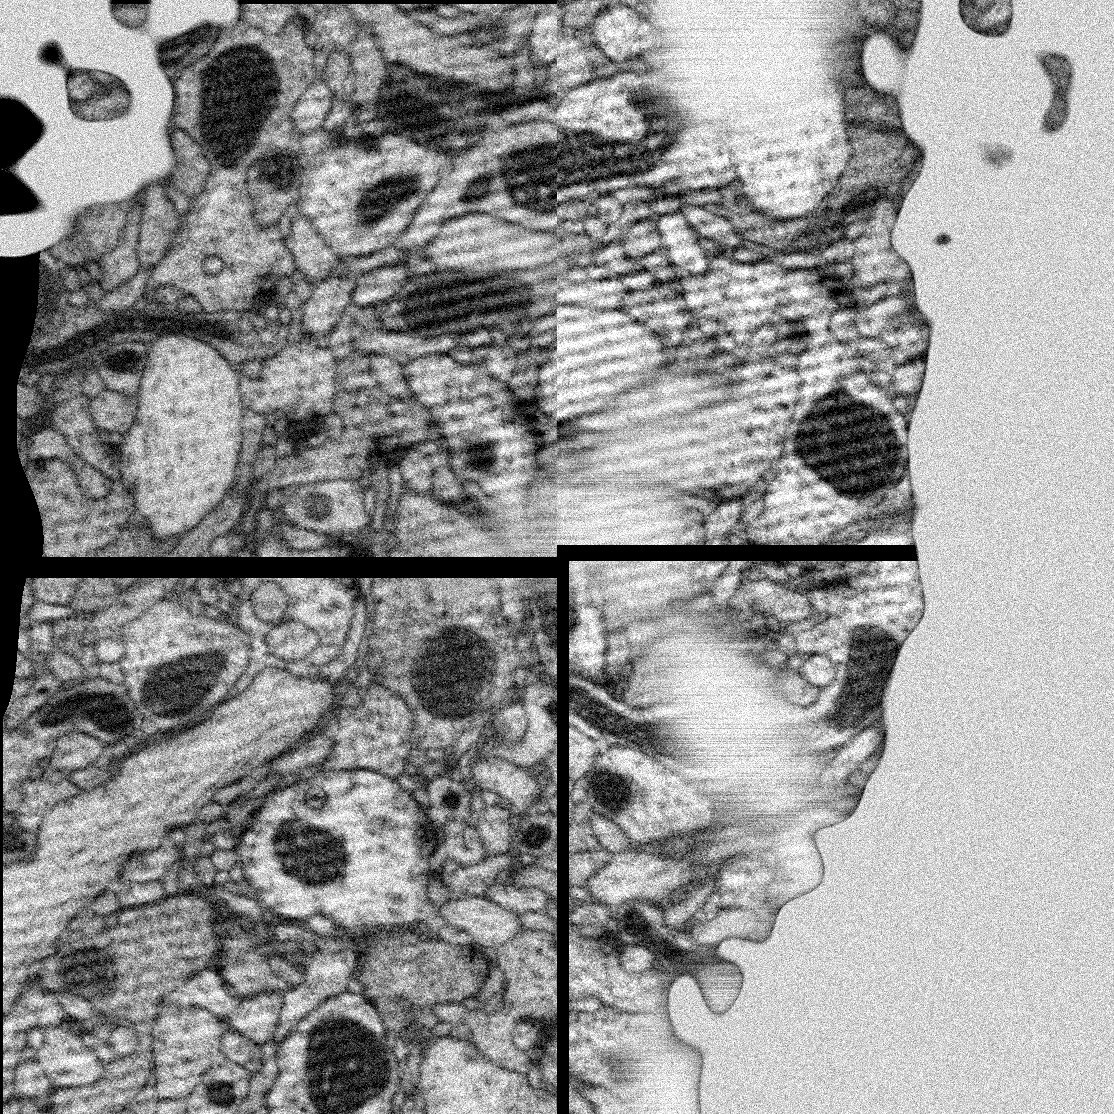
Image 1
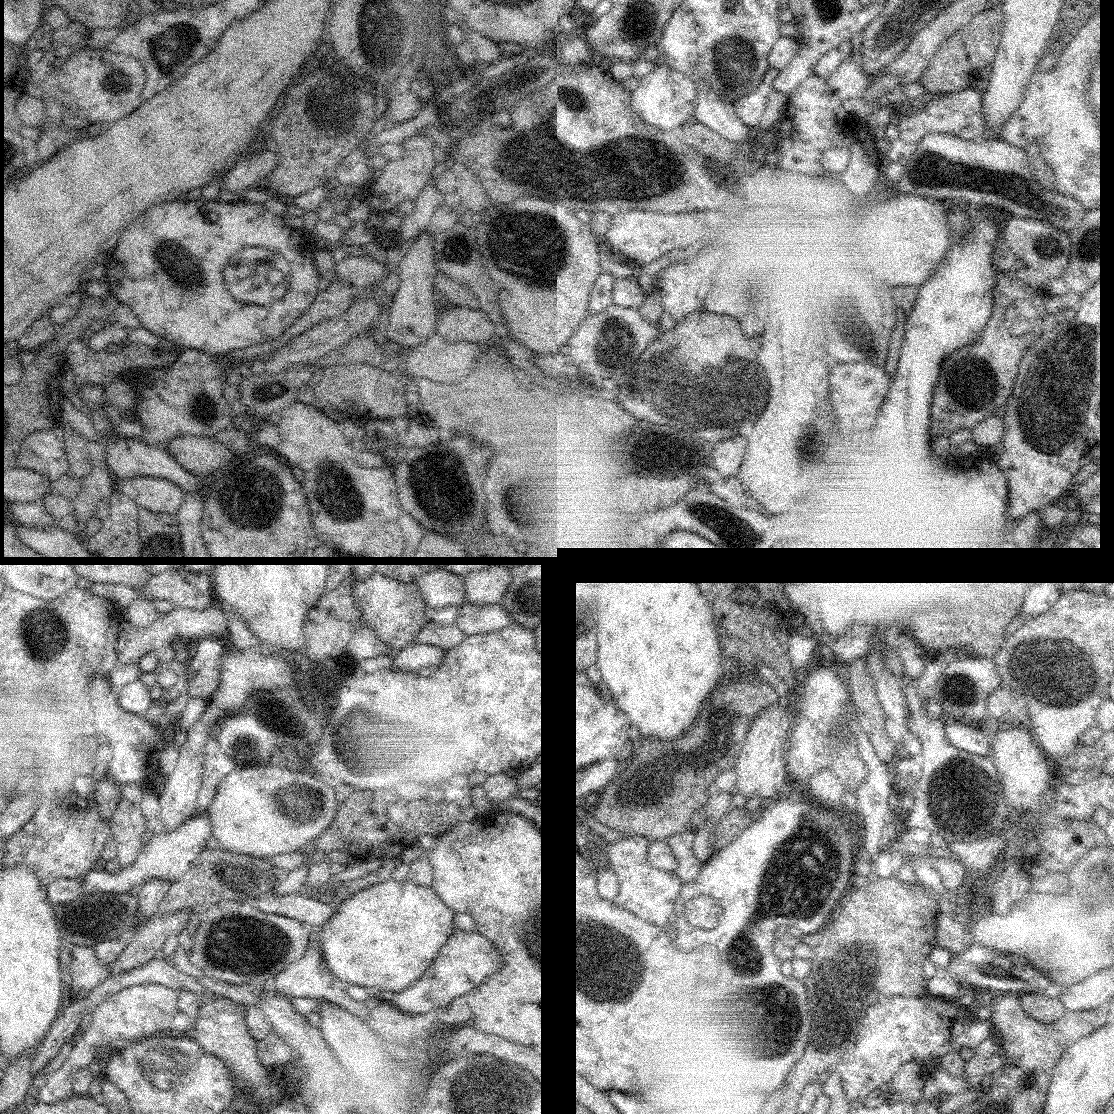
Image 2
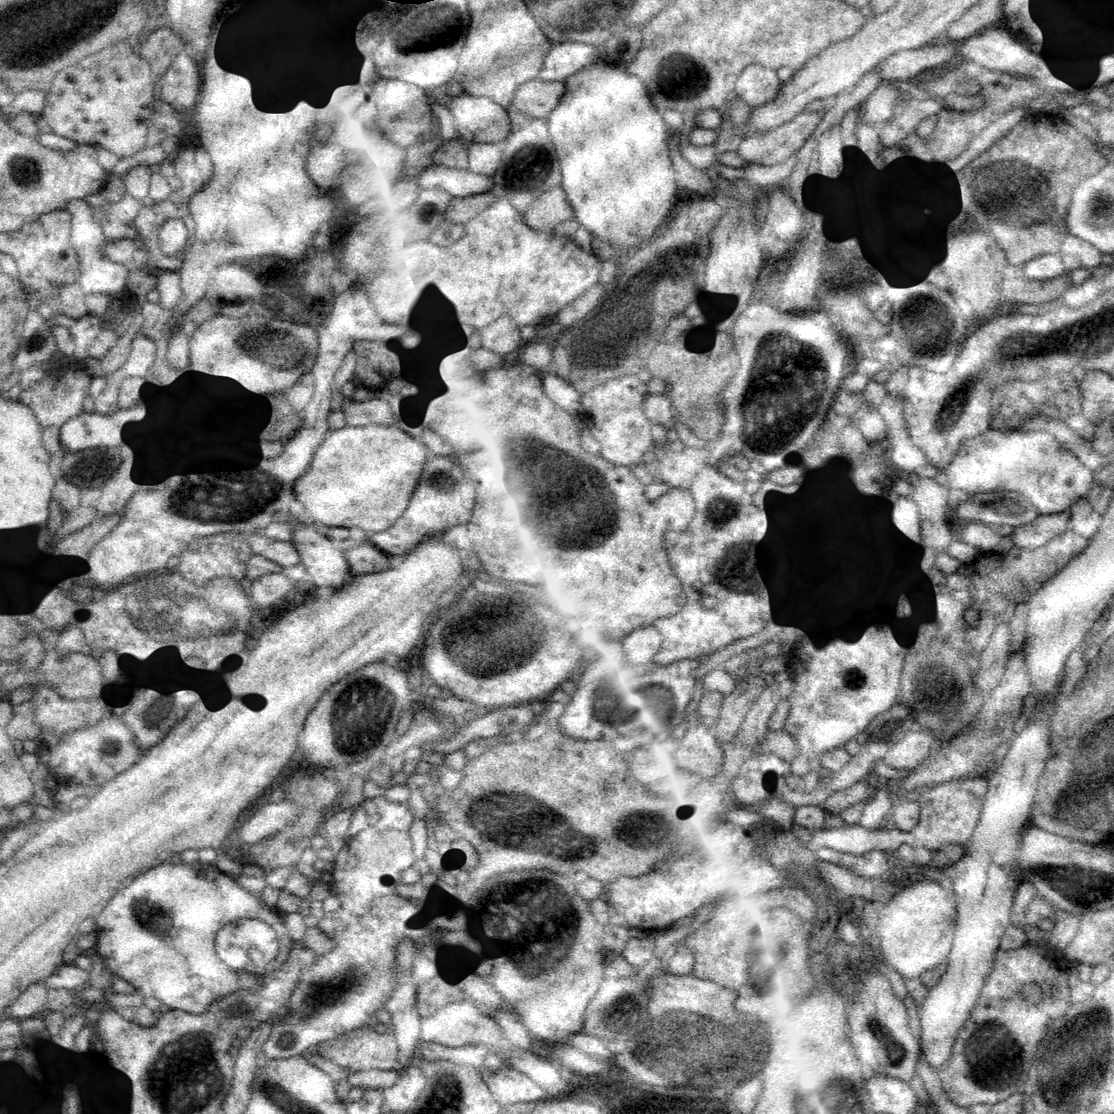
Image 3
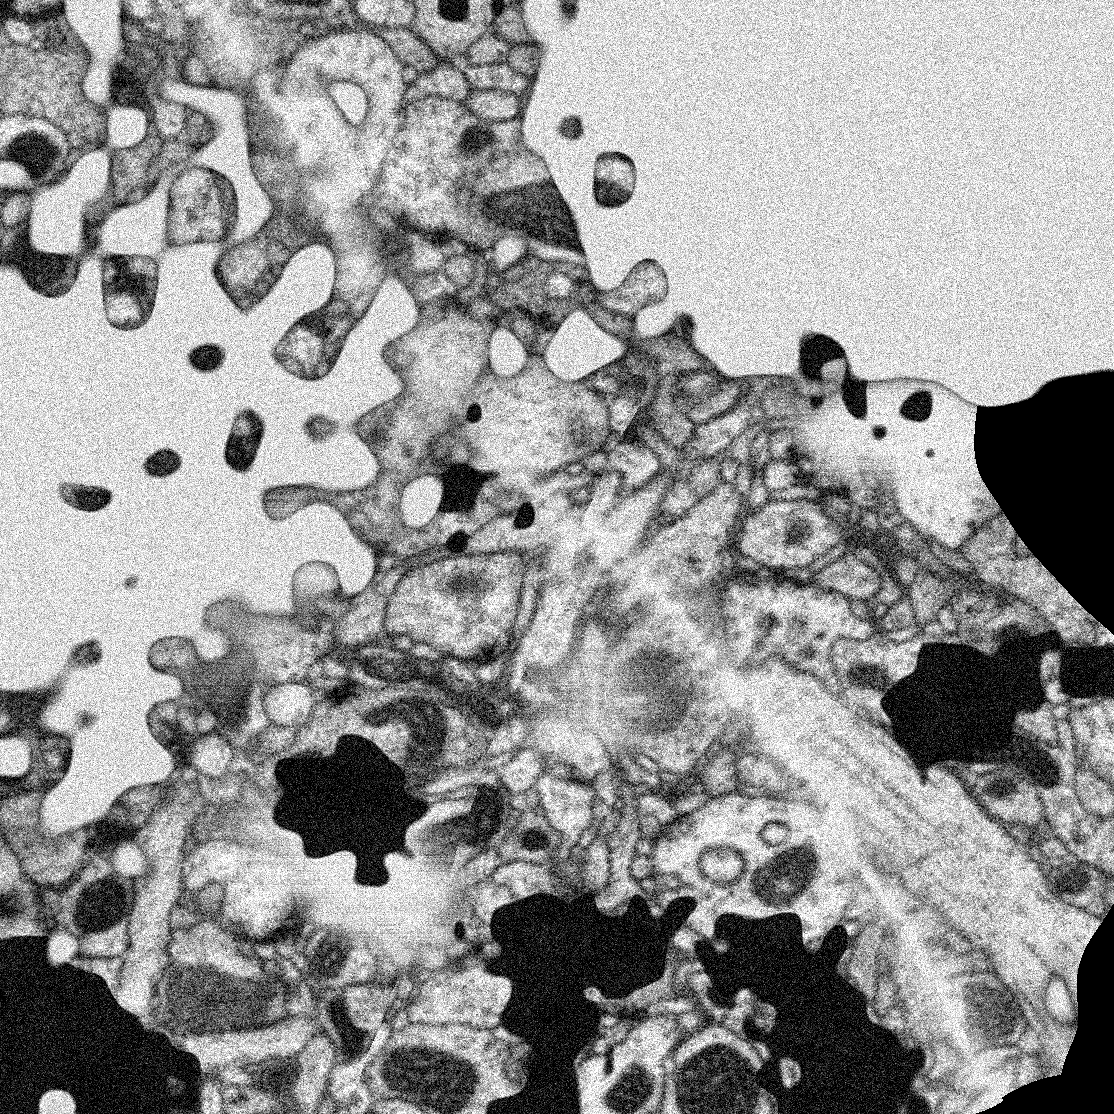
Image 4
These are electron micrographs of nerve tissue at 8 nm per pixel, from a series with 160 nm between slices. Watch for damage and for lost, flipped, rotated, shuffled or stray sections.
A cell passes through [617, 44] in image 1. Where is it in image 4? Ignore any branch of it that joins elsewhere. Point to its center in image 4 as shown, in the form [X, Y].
[502, 76]

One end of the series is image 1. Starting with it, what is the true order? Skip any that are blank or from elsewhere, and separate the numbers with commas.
1, 4, 2, 3

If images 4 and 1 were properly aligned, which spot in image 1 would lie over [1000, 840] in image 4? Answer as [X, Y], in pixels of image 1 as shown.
[79, 797]

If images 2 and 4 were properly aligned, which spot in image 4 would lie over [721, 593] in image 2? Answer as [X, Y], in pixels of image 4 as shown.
[273, 36]

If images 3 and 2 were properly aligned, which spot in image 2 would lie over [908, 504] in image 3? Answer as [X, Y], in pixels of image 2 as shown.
[939, 967]

